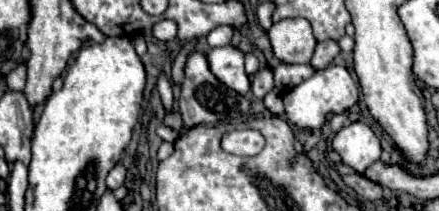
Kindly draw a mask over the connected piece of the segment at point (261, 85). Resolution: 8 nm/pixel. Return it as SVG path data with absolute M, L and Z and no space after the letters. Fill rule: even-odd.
M263 66L257 74L251 76L251 92L255 98L263 98L269 90L273 90L273 70Z

